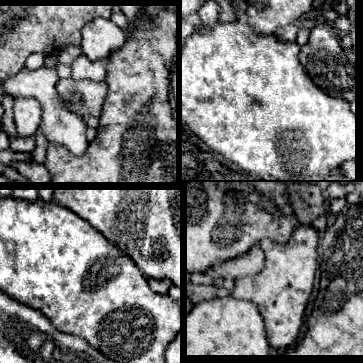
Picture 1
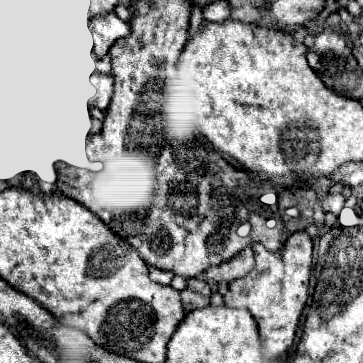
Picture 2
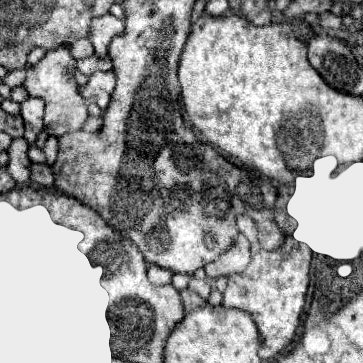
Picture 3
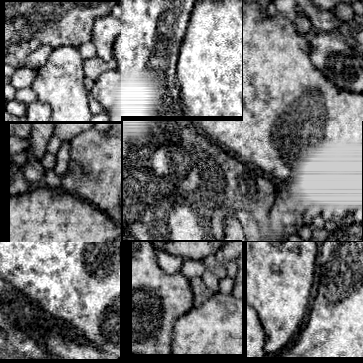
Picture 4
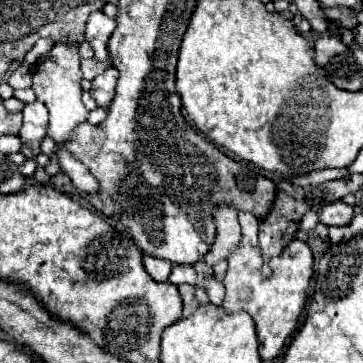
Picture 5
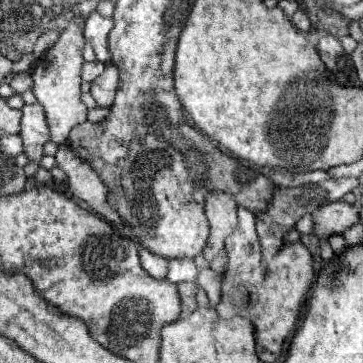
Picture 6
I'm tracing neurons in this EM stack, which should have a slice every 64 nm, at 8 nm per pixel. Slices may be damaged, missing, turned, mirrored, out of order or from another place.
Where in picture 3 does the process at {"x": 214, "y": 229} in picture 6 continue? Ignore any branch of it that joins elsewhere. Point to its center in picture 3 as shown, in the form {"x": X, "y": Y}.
{"x": 237, "y": 258}

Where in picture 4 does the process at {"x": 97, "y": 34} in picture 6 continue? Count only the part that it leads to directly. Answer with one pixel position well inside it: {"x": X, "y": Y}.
{"x": 106, "y": 29}

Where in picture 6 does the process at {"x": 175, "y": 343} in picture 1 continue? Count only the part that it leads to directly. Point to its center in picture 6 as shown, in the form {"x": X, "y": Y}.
{"x": 209, "y": 362}

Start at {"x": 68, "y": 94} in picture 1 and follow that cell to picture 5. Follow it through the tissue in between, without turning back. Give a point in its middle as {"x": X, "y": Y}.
{"x": 103, "y": 87}

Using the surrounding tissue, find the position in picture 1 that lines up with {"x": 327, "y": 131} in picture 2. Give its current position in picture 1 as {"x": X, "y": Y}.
{"x": 319, "y": 129}

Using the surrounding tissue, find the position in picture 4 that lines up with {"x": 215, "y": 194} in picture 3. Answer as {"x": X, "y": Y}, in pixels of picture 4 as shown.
{"x": 217, "y": 191}

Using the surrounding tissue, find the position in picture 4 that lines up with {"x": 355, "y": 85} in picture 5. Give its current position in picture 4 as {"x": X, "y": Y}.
{"x": 356, "y": 84}

